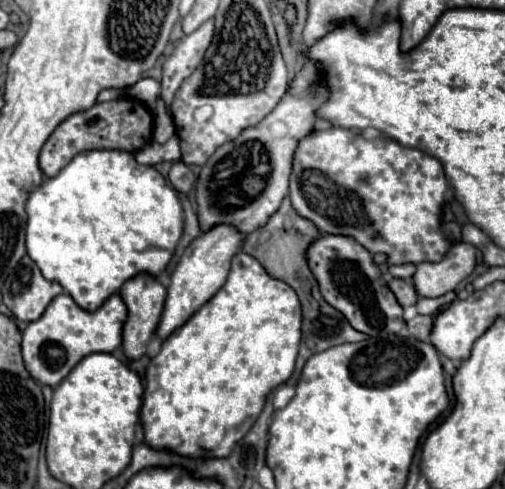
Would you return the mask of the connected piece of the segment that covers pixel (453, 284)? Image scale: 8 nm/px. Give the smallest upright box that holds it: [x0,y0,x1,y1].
[414,243,476,297]

